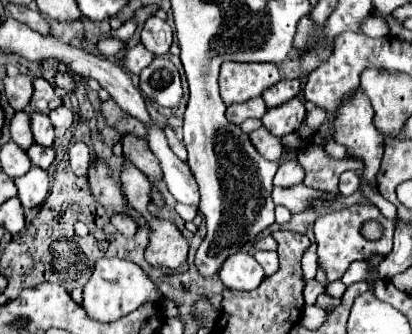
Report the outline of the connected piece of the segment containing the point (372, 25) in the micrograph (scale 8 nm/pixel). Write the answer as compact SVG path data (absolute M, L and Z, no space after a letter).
M368 17L361 25L361 31L372 38L384 37L389 34L388 25L380 18Z

